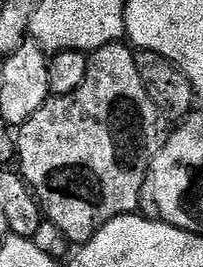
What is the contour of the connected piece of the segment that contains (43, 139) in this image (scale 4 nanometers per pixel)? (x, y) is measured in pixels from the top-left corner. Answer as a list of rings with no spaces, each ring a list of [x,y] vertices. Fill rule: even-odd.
[[[129,44],[105,45],[89,54],[89,58],[84,83],[80,83],[72,95],[51,95],[44,107],[16,133],[16,165],[22,178],[34,190],[45,220],[56,223],[74,247],[91,241],[104,223],[139,212],[146,172],[168,136],[167,122],[156,103],[152,103],[144,79],[140,79],[136,53]]]

